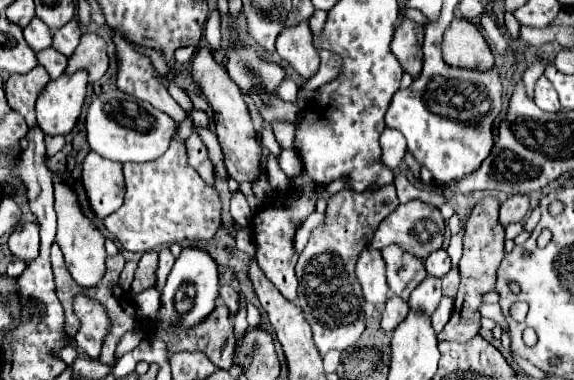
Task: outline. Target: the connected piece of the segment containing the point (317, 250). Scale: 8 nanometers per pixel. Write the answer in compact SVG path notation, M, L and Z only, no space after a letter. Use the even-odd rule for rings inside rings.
M385 185L379 191L355 193L341 189L329 199L327 219L319 225L299 255L295 273L299 277L299 307L313 329L313 341L321 355L331 349L343 351L357 343L365 329L363 295L355 279L355 261L363 247L369 245L377 225L399 205L395 185Z

